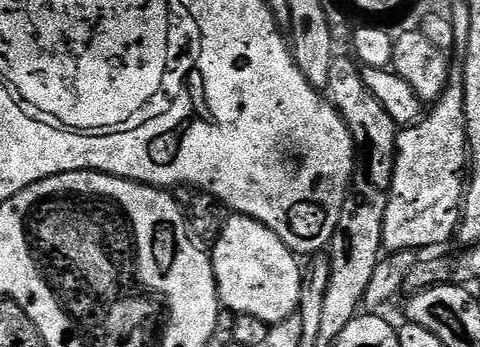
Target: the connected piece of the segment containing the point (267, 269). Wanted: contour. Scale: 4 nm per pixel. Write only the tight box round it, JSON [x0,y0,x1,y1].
[209,215,304,326]

